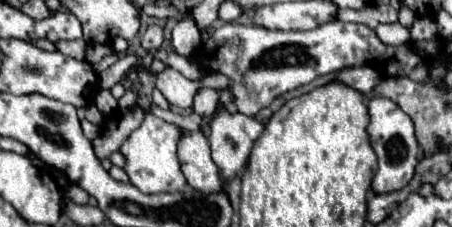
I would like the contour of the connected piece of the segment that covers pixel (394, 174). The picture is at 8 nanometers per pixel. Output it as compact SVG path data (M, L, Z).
M372 98L368 102L368 110L370 110L368 134L370 134L372 148L378 156L378 172L372 180L372 190L376 194L400 190L412 180L414 168L422 158L422 148L418 146L416 136L414 136L414 124L412 124L410 116L406 112L402 112L402 108L398 104L390 102L390 98Z

